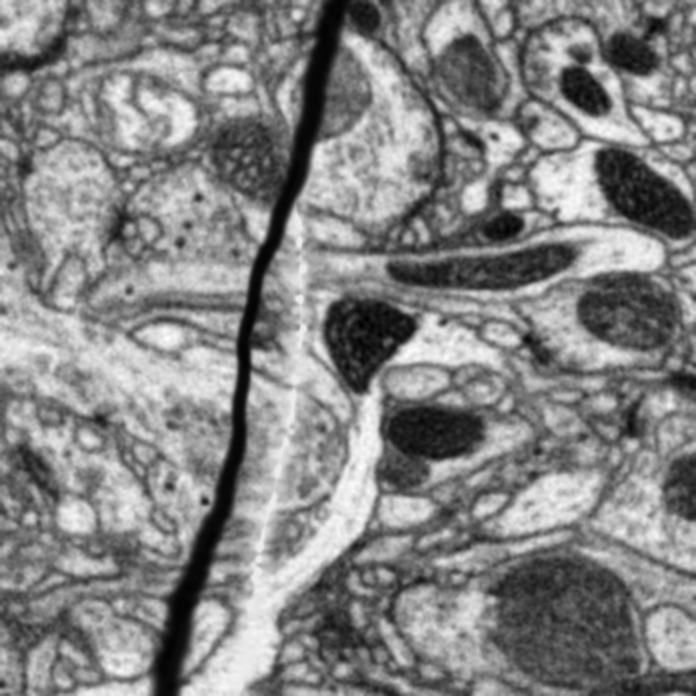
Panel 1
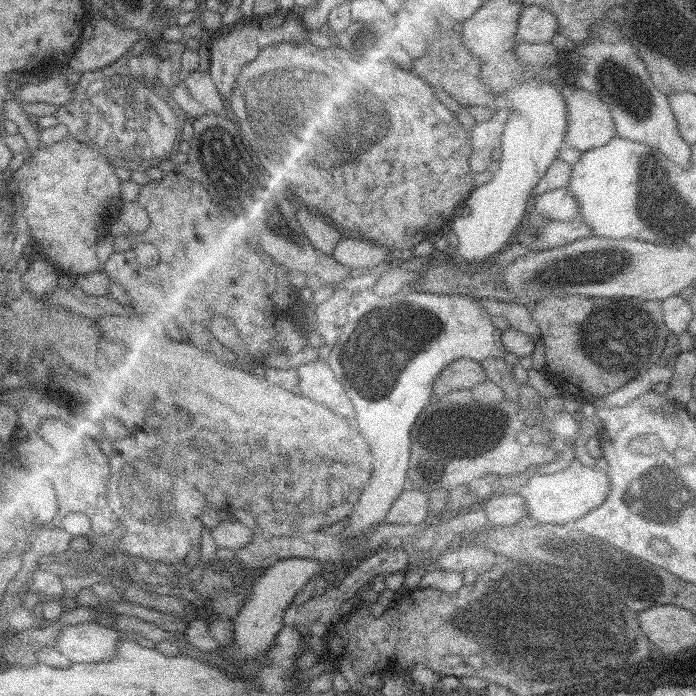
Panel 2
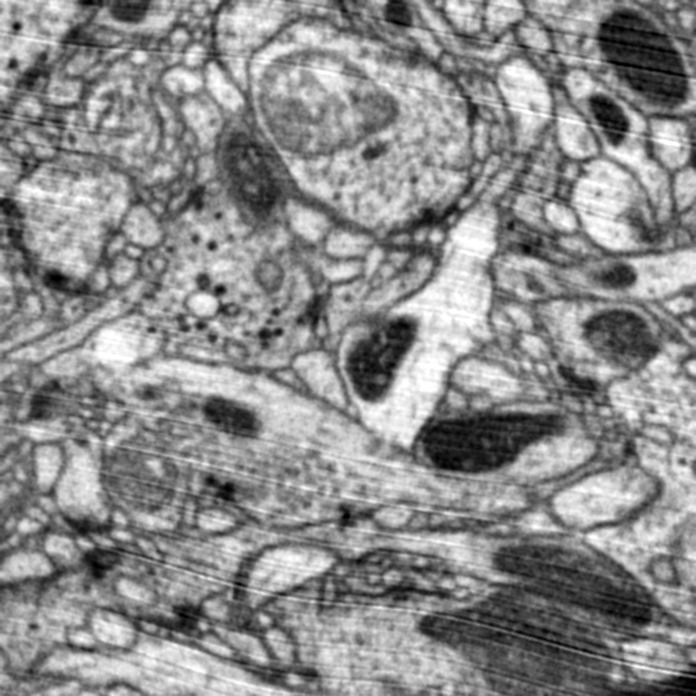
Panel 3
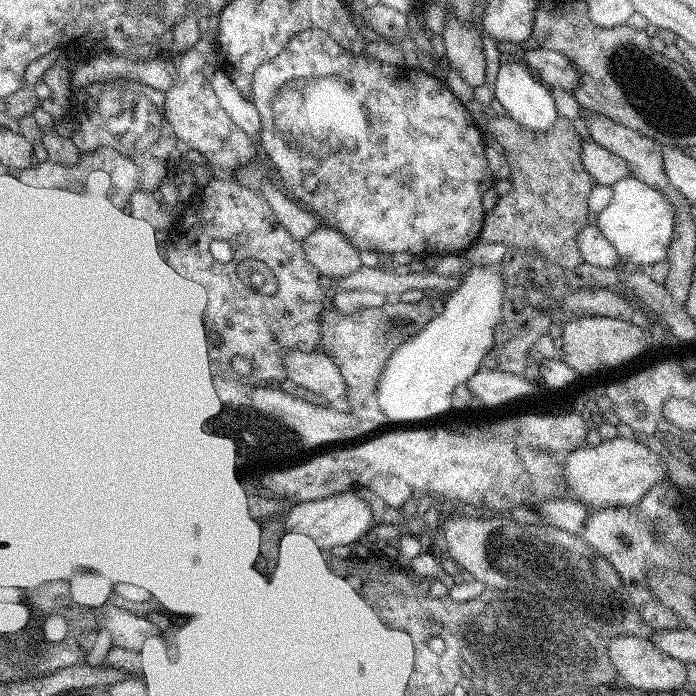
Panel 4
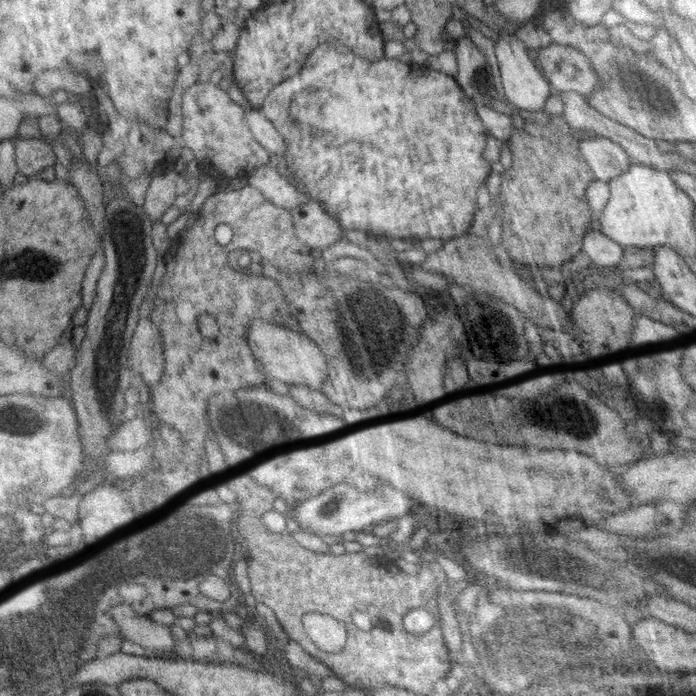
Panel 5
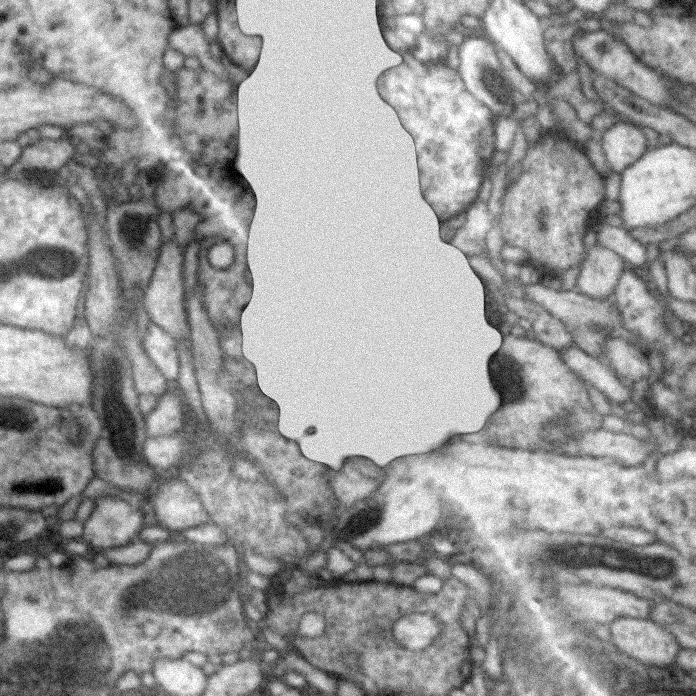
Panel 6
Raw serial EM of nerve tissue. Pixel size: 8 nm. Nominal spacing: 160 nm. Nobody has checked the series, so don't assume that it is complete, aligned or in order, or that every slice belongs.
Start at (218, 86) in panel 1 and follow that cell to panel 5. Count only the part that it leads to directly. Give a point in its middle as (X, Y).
(264, 132)

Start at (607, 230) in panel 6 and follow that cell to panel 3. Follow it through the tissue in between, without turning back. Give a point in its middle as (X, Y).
(560, 217)

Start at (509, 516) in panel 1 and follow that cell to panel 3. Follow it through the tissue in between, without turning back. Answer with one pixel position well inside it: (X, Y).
(605, 497)

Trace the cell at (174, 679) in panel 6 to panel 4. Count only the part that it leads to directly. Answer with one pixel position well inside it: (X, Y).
(121, 629)

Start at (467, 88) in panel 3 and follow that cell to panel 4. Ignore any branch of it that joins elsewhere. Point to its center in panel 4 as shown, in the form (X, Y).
(549, 206)

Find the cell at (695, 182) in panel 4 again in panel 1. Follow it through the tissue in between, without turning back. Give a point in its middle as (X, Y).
(665, 127)

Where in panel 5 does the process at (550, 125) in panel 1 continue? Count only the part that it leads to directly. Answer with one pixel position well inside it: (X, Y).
(604, 157)

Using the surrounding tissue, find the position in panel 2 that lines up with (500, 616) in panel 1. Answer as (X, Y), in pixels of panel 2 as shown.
(506, 609)

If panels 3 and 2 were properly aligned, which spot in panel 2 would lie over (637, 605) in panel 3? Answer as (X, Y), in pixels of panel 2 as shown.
(648, 578)

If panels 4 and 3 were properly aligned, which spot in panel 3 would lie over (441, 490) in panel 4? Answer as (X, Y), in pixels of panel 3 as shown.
(439, 515)

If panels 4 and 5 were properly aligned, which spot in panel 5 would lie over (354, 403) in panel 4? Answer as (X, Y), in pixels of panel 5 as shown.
(351, 403)

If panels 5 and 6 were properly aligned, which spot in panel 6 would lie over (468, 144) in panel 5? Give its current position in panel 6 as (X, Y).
(468, 131)

